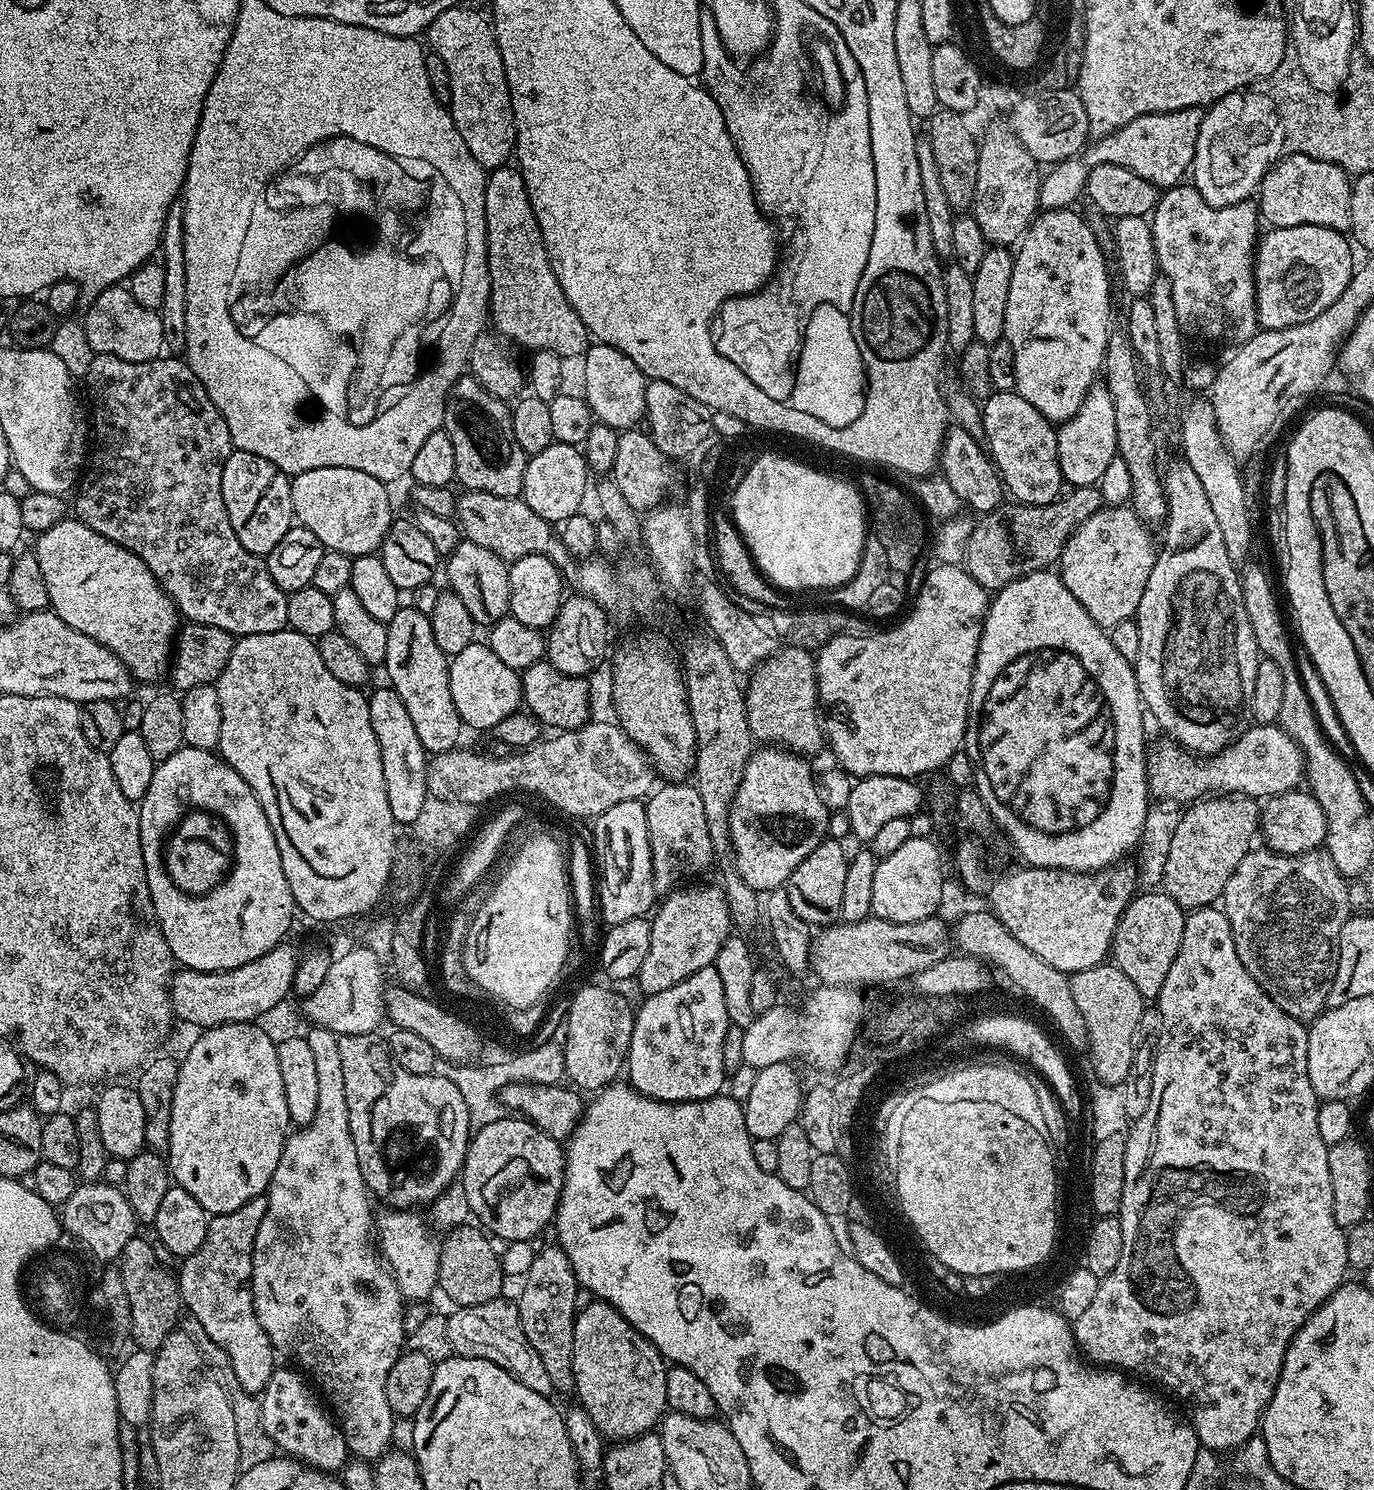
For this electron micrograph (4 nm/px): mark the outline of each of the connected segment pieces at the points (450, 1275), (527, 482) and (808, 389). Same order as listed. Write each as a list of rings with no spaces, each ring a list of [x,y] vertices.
[[[468,1222],[460,1224],[440,1240],[438,1288],[453,1300],[453,1305],[462,1308],[497,1299],[504,1284],[501,1253],[487,1240],[489,1237],[479,1227],[476,1229],[471,1226]]]
[[[553,443],[546,446],[538,454],[529,456],[526,474],[524,475],[524,490],[522,498],[538,518],[556,526],[566,518],[577,515],[584,504],[584,495],[589,495],[590,473],[588,464],[584,461],[583,451],[574,444]]]
[[[822,304],[820,307],[812,311],[812,317],[808,320],[808,325],[804,331],[804,340],[800,343],[800,357],[796,363],[796,377],[794,378],[794,390],[792,391],[791,406],[794,410],[802,410],[802,414],[810,414],[814,418],[818,418],[818,422],[822,422],[831,428],[849,428],[862,414],[864,402],[866,399],[866,369],[864,359],[858,350],[858,342],[856,341],[856,329],[854,320],[851,315],[847,316],[845,309],[839,304]]]

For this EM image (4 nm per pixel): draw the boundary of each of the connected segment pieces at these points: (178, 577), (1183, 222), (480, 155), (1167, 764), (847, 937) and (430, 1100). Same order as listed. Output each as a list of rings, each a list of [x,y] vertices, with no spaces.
[[[94,356],[86,377],[88,400],[92,403],[90,432],[94,437],[94,447],[91,449],[86,471],[74,492],[74,497],[76,496],[75,515],[86,526],[90,526],[90,530],[98,530],[98,534],[110,538],[110,542],[118,542],[118,546],[138,554],[138,558],[142,558],[142,562],[146,562],[150,574],[154,574],[154,578],[176,604],[177,613],[185,621],[206,626],[218,626],[218,630],[226,630],[234,638],[250,634],[283,632],[288,628],[286,618],[288,597],[276,585],[274,578],[270,578],[267,563],[261,557],[250,554],[250,550],[246,550],[246,546],[242,546],[242,542],[238,542],[238,534],[234,534],[234,526],[230,526],[230,514],[226,514],[226,506],[222,502],[222,466],[226,466],[226,458],[230,458],[230,454],[234,451],[230,430],[226,426],[222,414],[218,414],[214,402],[210,402],[210,394],[206,394],[202,382],[198,382],[194,370],[190,370],[187,362],[180,358],[164,359],[126,362],[122,358],[113,356]]]
[[[1181,182],[1159,193],[1156,207],[1153,208],[1150,213],[1150,223],[1152,225],[1152,237],[1154,238],[1156,266],[1159,275],[1165,276],[1170,280],[1174,309],[1178,318],[1178,326],[1181,328],[1182,332],[1189,337],[1191,337],[1190,335],[1201,336],[1202,339],[1213,340],[1216,344],[1232,344],[1231,346],[1245,344],[1251,336],[1256,335],[1260,319],[1256,313],[1256,262],[1254,257],[1256,255],[1258,233],[1262,228],[1262,217],[1258,211],[1257,205],[1249,199],[1238,202],[1237,205],[1215,208],[1207,204],[1205,198],[1202,198],[1202,194],[1200,194],[1191,183]]]
[[[463,6],[442,10],[442,14],[438,14],[434,22],[430,22],[426,40],[431,51],[437,52],[442,62],[446,62],[452,91],[450,111],[454,118],[454,126],[458,126],[458,134],[462,134],[462,142],[466,142],[470,154],[478,158],[478,162],[485,170],[505,167],[513,159],[516,151],[516,127],[514,110],[510,102],[510,90],[506,82],[506,70],[502,66],[502,54],[498,50],[496,32],[492,28],[491,19],[485,13],[483,16],[482,13]]]
[[[1279,723],[1256,724],[1247,728],[1229,748],[1222,749],[1218,755],[1201,758],[1180,747],[1175,742],[1151,745],[1148,752],[1148,790],[1156,800],[1177,800],[1195,802],[1209,794],[1235,794],[1253,798],[1281,796],[1301,787],[1305,779],[1304,750],[1296,745],[1296,739],[1280,729]]]
[[[871,915],[861,922],[841,921],[825,925],[813,935],[809,967],[825,987],[894,984],[906,976],[915,977],[949,955],[952,946],[950,928],[940,919],[931,916],[918,922],[890,923]]]
[[[354,1034],[353,1036],[341,1036],[339,1053],[342,1054],[342,1078],[346,1082],[346,1110],[350,1114],[350,1122],[348,1129],[350,1130],[350,1138],[354,1138],[354,1150],[358,1150],[358,1166],[362,1170],[362,1178],[366,1182],[369,1193],[377,1201],[378,1199],[392,1210],[416,1210],[423,1204],[428,1206],[443,1194],[443,1192],[458,1180],[464,1167],[464,1159],[466,1158],[466,1150],[468,1149],[468,1141],[470,1133],[473,1131],[470,1124],[470,1114],[467,1113],[465,1099],[462,1098],[461,1091],[454,1083],[450,1082],[450,1078],[438,1077],[435,1075],[423,1076],[422,1074],[410,1074],[406,1070],[402,1070],[393,1062],[392,1055],[388,1052],[388,1045],[383,1039],[375,1040],[375,1035]]]

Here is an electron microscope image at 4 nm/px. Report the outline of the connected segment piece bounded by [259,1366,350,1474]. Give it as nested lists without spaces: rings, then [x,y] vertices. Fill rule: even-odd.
[[[284,1366],[277,1367],[259,1402],[266,1434],[270,1434],[281,1453],[329,1474],[339,1473],[348,1463],[350,1453],[344,1431],[340,1429],[333,1413],[322,1403],[321,1397],[296,1373],[284,1369]]]

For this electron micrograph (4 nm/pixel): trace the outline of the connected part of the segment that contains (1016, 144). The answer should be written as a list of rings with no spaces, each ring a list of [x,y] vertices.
[[[1007,123],[992,124],[981,135],[978,140],[978,186],[974,190],[974,202],[970,209],[970,215],[978,222],[979,229],[988,239],[992,246],[1015,245],[1036,219],[1040,208],[1040,181],[1042,179],[1041,169],[1036,169],[1038,162],[1022,146],[1022,142],[1012,131]]]

